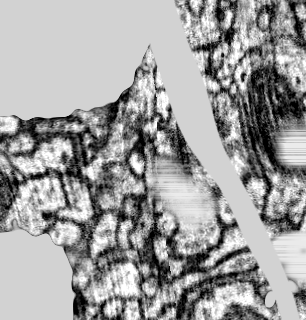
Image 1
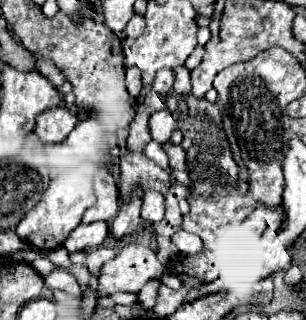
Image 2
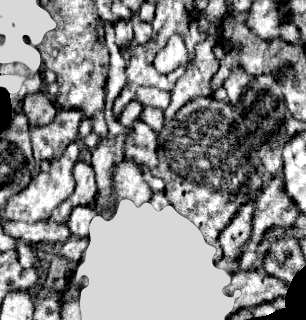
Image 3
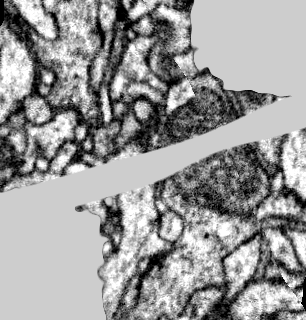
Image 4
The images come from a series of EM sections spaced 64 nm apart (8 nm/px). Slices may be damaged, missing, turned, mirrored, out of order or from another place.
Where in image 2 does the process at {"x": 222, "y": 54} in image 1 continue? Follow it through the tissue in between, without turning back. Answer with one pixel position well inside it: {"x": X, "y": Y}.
{"x": 195, "y": 60}

